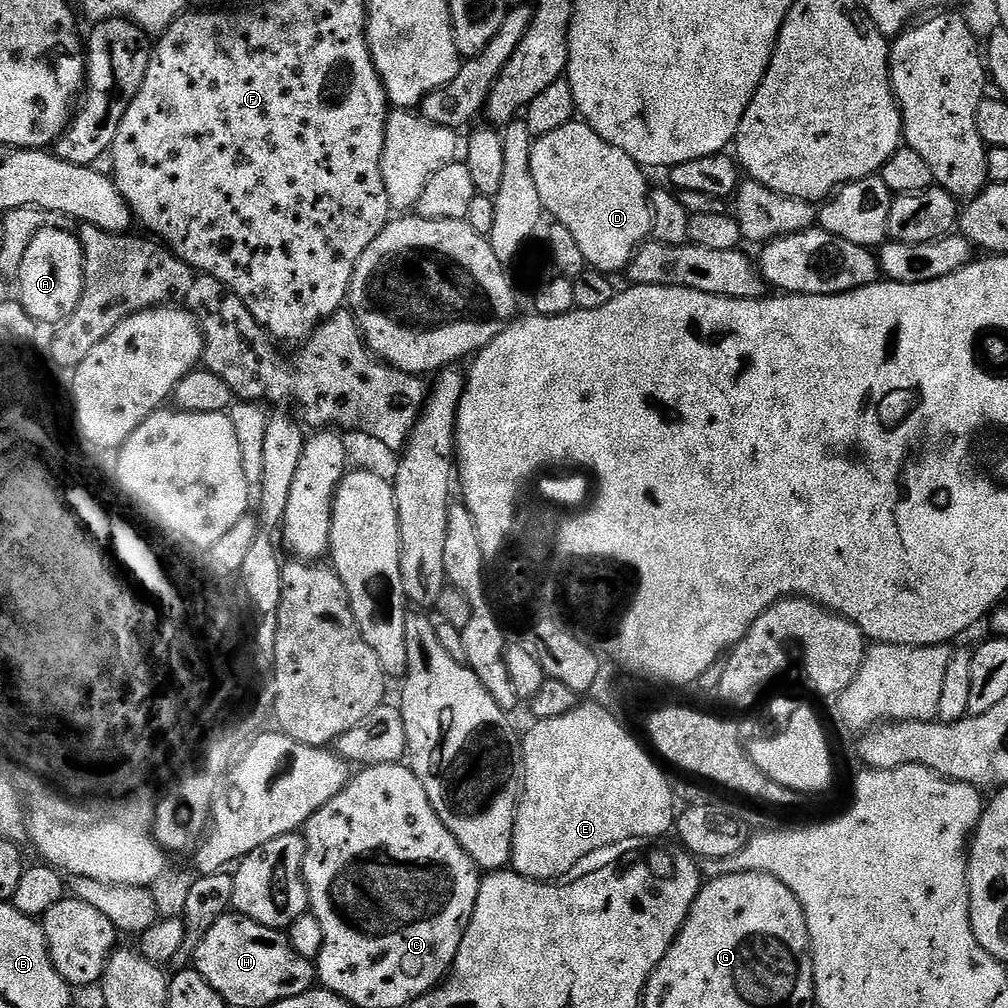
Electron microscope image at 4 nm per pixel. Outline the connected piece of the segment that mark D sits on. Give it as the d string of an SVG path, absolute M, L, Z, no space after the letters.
M573 119L571 124L562 126L562 130L554 130L554 134L535 137L530 154L530 173L538 188L543 211L549 217L552 215L555 223L566 226L566 230L574 234L589 269L605 274L623 273L636 256L636 251L651 237L652 215L648 206L650 187L644 177L645 169L636 164L626 150L610 146L610 142L606 142L583 120Z

